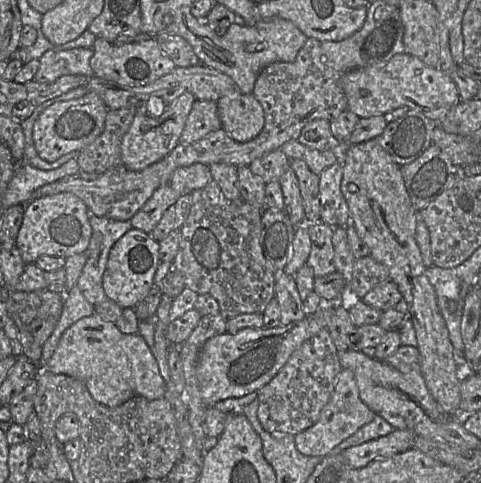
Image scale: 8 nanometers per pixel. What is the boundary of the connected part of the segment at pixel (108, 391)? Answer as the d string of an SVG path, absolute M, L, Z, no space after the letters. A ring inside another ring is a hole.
M97 313L78 320L63 333L46 369L80 379L96 402L110 408L135 396L156 400L166 391L157 361L144 338L138 333L122 333L115 323L103 320Z

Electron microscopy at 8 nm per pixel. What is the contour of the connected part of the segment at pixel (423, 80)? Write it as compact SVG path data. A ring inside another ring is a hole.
M406 53L397 54L381 65L346 72L341 87L347 98L347 110L360 118L384 116L396 108L408 107L440 126L449 110L461 101L457 85L447 74Z

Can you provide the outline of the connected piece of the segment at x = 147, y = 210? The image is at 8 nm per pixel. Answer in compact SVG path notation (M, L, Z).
M166 183L157 188L151 197L130 219L133 228L150 234L164 212L181 196Z

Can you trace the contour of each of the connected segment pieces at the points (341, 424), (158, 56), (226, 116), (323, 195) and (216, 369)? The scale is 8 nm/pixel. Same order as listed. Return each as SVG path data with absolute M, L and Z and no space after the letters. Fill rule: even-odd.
M342 369L335 389L328 403L320 413L318 421L311 427L295 435L295 446L305 456L325 457L344 440L355 434L361 427L370 423L376 414L362 401L354 372Z
M97 37L92 49L93 56L90 59L90 66L94 75L121 85L147 85L171 72L176 67L174 62L161 51L155 38L117 44Z
M253 94L222 96L216 103L222 129L235 141L249 141L263 129L264 111Z
M336 163L319 175L320 221L333 228L350 224L349 207L340 188L343 171L343 164Z
M322 300L322 307L302 320L274 328L244 328L234 334L225 332L208 339L201 350L196 368L204 404L213 407L218 401L256 392L270 382L295 350L321 329L328 327L333 307L334 303Z

